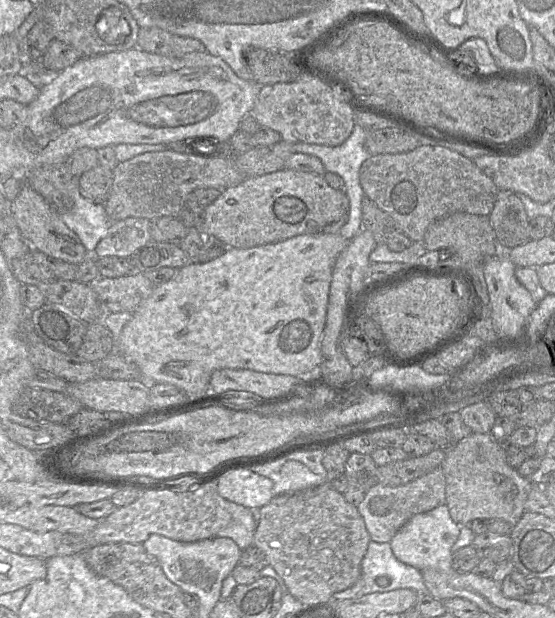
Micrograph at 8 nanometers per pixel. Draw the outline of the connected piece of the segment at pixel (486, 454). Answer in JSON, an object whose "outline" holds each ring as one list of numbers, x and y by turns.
{"outline":[[472,432,453,444,446,449,446,457,440,467,446,480,446,505,452,519,460,526,467,526,474,519,502,519,515,524,525,513,531,481,507,463,504,445,496,441,490,433]]}

